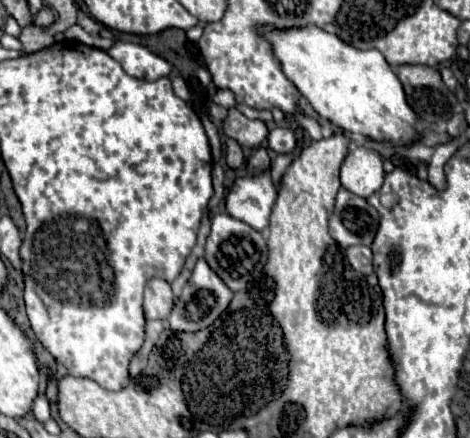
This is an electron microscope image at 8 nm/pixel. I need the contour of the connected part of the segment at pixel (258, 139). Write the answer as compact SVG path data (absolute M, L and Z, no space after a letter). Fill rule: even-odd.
M236 108L228 110L228 116L222 122L222 132L246 148L260 146L268 136L268 128L262 120L250 120Z

